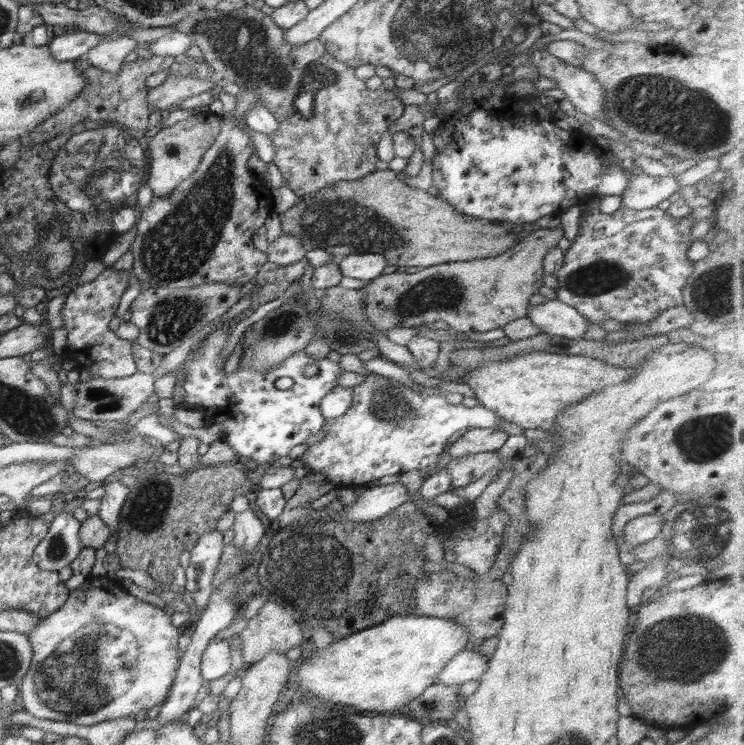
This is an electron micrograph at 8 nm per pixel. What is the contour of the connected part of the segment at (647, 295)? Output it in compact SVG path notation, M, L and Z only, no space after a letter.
M620 207L614 214L602 214L594 210L581 219L578 234L564 253L564 261L555 274L558 300L573 306L594 324L604 320L644 324L665 310L683 304L683 288L696 265L686 257L688 248L696 240L692 234L692 226L696 221L685 217L673 218L658 207L646 210Z

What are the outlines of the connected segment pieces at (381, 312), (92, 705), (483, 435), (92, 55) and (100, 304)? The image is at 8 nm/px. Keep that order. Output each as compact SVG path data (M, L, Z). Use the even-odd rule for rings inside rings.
M564 226L556 228L541 228L532 231L530 235L516 243L516 246L498 256L470 261L454 261L437 264L428 268L419 268L413 274L393 272L372 279L370 283L359 290L364 292L364 316L368 322L387 333L392 328L410 328L420 324L431 325L436 320L444 320L450 328L457 332L488 332L502 328L510 321L526 317L530 307L530 296L539 292L544 274L544 257L558 246L558 241L564 237Z
M89 576L84 584L80 584L76 590L70 591L68 601L59 610L40 620L35 625L35 628L32 629L29 640L34 650L33 657L28 673L18 688L22 708L39 719L70 721L81 725L92 725L106 720L121 719L130 715L135 718L136 713L142 709L146 709L148 712L153 706L166 701L166 697L169 695L170 688L177 676L178 663L180 663L178 638L180 638L183 630L172 625L171 616L166 616L164 610L134 598L120 582L112 581L107 576Z
M481 428L463 431L445 451L445 461L478 452L498 451L509 437L503 429Z
M128 35L100 39L100 45L92 47L84 55L85 60L95 68L117 74L124 64L124 59L138 46L136 39Z
M106 267L95 280L78 285L67 294L60 311L62 327L68 332L65 357L72 360L78 370L88 370L92 378L128 378L138 373L132 354L133 342L118 338L108 327L120 303L120 298L128 288L128 271Z

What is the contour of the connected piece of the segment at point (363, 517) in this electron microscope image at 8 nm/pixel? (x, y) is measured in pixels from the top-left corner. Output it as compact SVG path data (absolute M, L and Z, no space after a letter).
M397 481L392 484L367 488L366 491L357 495L354 503L344 506L338 515L342 515L345 520L352 522L380 520L406 501L411 501L408 489Z

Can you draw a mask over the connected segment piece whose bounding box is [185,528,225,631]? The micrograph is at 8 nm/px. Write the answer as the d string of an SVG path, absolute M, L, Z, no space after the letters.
M218 529L208 532L199 538L198 543L191 549L191 558L186 568L185 590L190 592L196 613L189 621L187 629L196 626L209 602L213 592L213 581L223 555L224 537Z

